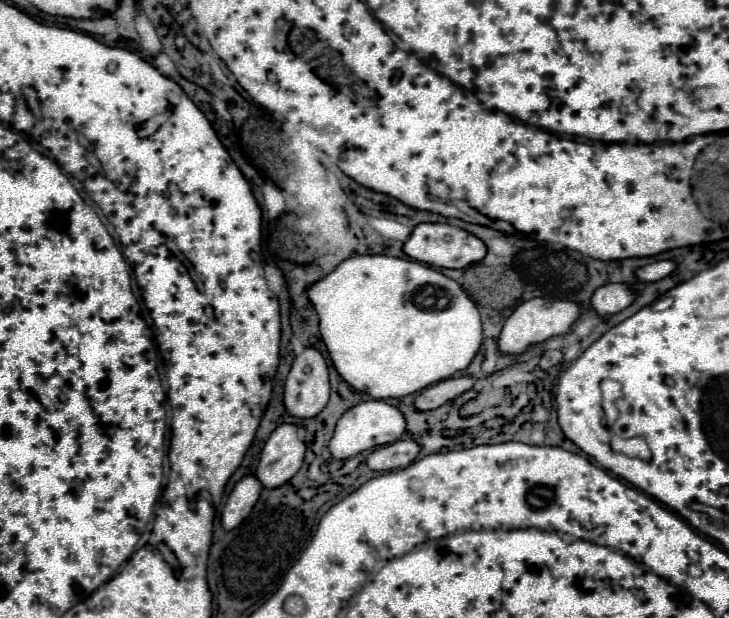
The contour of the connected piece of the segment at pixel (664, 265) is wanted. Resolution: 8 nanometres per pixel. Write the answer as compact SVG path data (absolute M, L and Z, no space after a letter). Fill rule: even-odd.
M654 261L650 265L644 265L636 271L636 277L644 283L656 283L664 277L668 277L672 271L674 271L676 263L674 261Z

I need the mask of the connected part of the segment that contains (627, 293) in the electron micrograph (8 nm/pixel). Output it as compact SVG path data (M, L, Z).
M610 283L610 285L604 285L594 291L594 295L590 299L590 307L598 315L614 315L614 313L626 309L634 301L634 297L636 297L636 293L628 285Z

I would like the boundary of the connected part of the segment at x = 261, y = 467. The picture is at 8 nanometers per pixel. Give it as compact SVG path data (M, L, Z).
M284 423L266 441L256 467L256 479L262 487L276 489L290 481L302 467L306 445L298 439L296 429L292 423Z

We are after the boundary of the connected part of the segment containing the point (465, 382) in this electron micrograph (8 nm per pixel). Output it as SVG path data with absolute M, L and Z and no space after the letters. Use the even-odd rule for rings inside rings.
M458 377L458 379L444 379L436 385L426 387L424 391L420 391L414 399L414 407L418 411L430 411L436 409L448 401L452 401L454 397L462 395L464 391L468 391L474 385L474 379L470 377Z

